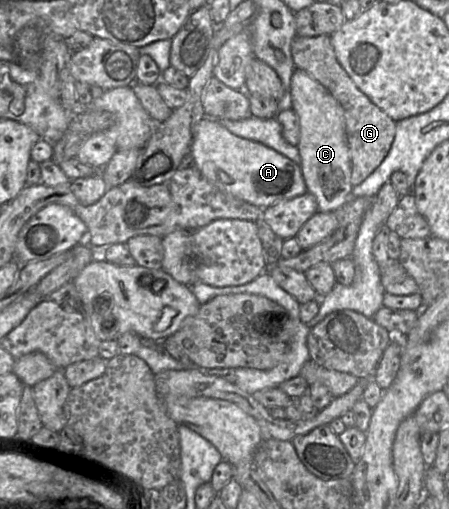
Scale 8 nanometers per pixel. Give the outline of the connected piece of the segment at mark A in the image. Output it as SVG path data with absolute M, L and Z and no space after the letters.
M204 117L196 124L190 153L194 166L211 183L260 208L307 192L300 165L262 143L233 134L217 119Z

